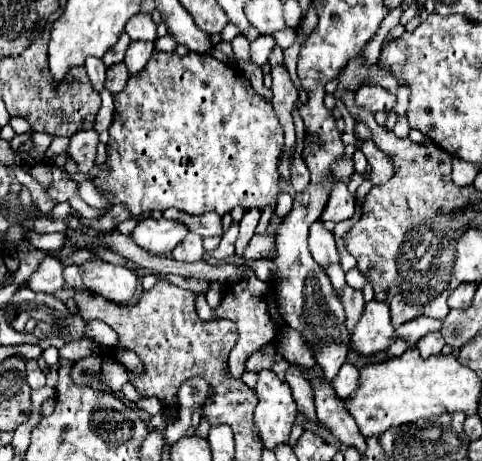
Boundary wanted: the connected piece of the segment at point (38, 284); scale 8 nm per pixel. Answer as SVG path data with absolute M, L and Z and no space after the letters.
M44 258L38 270L28 278L28 288L34 292L58 292L64 288L62 262L58 258Z

